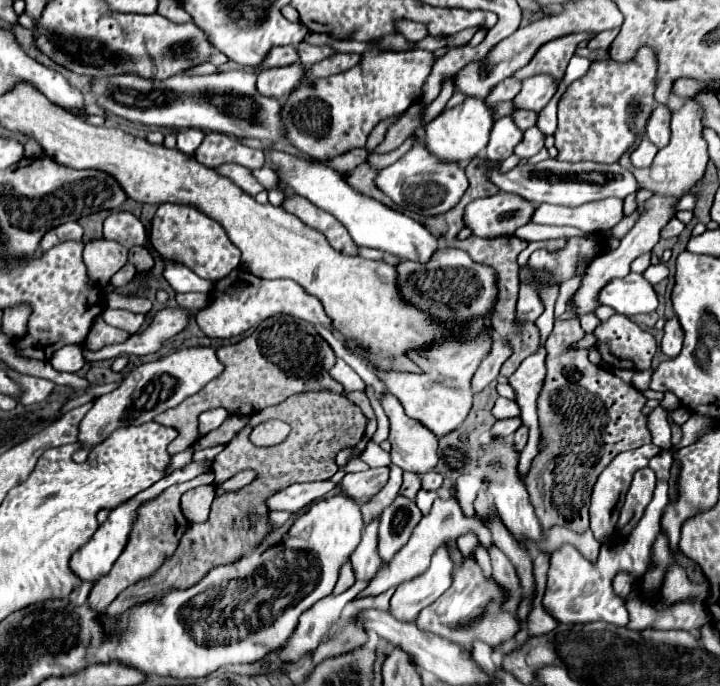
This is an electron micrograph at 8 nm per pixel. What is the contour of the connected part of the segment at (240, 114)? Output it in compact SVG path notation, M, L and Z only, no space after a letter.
M227 71L215 75L173 75L167 79L145 79L135 73L121 73L115 77L93 77L91 93L99 107L123 117L131 123L141 123L147 127L177 127L177 129L203 129L235 137L255 137L267 139L271 143L283 139L283 129L279 129L279 101L267 99L255 93L255 73Z

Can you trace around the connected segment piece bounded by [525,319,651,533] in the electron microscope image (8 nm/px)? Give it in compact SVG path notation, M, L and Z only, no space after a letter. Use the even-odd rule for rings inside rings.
M557 319L555 327L545 343L547 349L547 375L543 389L537 399L537 413L539 413L539 429L541 429L541 445L543 449L537 453L537 457L531 463L531 469L525 475L527 491L531 495L531 503L535 507L535 513L541 521L543 531L547 531L553 525L569 527L577 533L583 533L589 529L589 501L593 493L593 485L601 471L613 461L615 455L621 451L637 449L651 441L649 429L647 429L647 417L641 413L645 405L645 397L635 389L625 385L619 377L615 377L611 371L593 367L588 357L587 349L576 351L576 361L563 361L565 347L569 343L575 343L583 337L583 329L577 319Z

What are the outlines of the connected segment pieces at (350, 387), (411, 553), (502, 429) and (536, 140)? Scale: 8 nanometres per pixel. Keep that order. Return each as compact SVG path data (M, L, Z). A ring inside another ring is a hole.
M337 359L335 367L333 367L329 373L331 373L333 379L337 379L337 381L345 387L345 391L343 391L345 397L347 397L351 391L365 391L363 379L361 379L343 359Z
M437 497L435 503L433 503L433 507L431 507L431 511L429 511L429 515L425 515L419 521L419 525L415 527L409 543L387 565L381 567L381 571L371 579L371 583L367 585L367 589L361 595L379 595L379 593L383 593L383 591L387 591L391 587L397 587L397 585L401 585L401 583L405 583L405 581L421 575L429 567L431 555L435 553L437 547L441 547L445 541L455 541L455 537L465 535L465 533L475 533L485 547L491 545L491 541L493 541L491 539L491 531L487 529L487 525L477 515L467 517L455 497L451 497L451 499Z
M511 417L511 419L499 419L493 427L491 427L491 435L513 435L521 425L521 417Z
M531 127L531 129L527 129L525 133L523 133L523 139L517 143L517 147L515 147L515 155L519 157L519 159L529 159L529 157L533 157L533 155L537 155L545 145L543 145L543 139L545 139L545 135L537 129L537 127Z

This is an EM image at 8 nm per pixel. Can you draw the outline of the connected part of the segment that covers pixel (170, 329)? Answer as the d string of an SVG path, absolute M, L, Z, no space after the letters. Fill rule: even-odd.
M165 307L165 309L161 309L155 315L153 323L145 331L131 335L125 343L103 347L97 353L91 353L91 351L85 349L85 359L99 361L99 359L109 359L109 357L119 357L119 355L147 355L147 353L155 353L165 339L177 335L187 325L187 317L189 317L187 309Z

